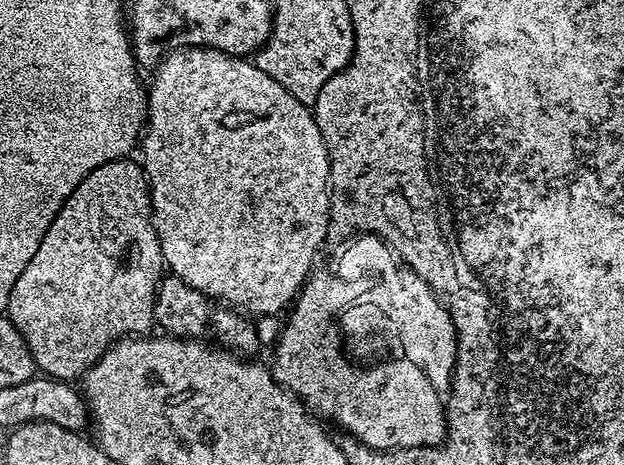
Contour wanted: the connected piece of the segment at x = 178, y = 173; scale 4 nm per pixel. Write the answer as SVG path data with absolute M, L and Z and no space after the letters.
M179 47L156 64L154 74L156 76L152 79L152 87L150 83L146 91L148 110L146 126L142 132L142 166L148 177L148 189L152 193L152 224L158 233L165 268L209 300L220 299L216 301L249 316L272 315L280 310L283 312L308 280L313 251L322 245L324 239L329 238L328 219L333 218L332 196L328 185L328 150L316 124L315 114L305 104L299 103L289 91L282 89L274 77L262 73L262 69L258 69L251 58L227 55L218 49Z

